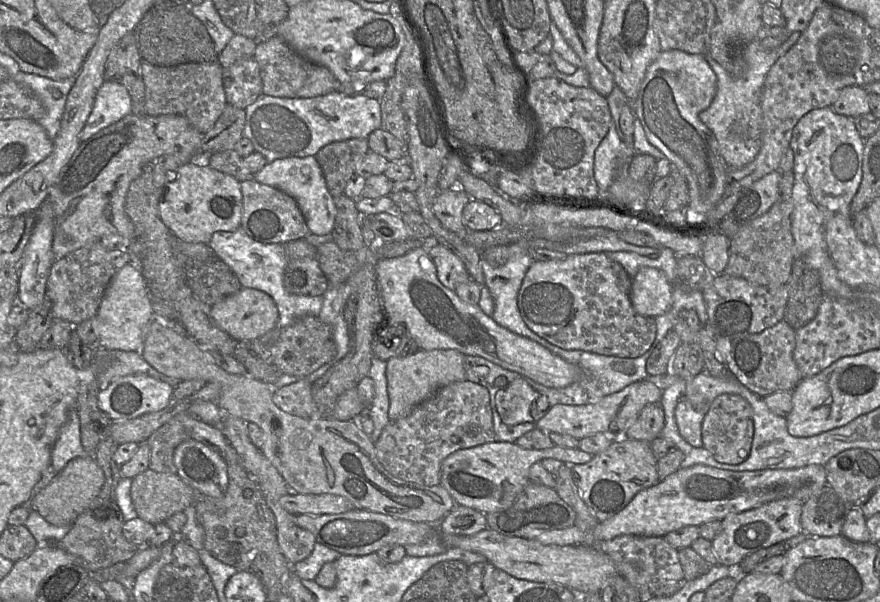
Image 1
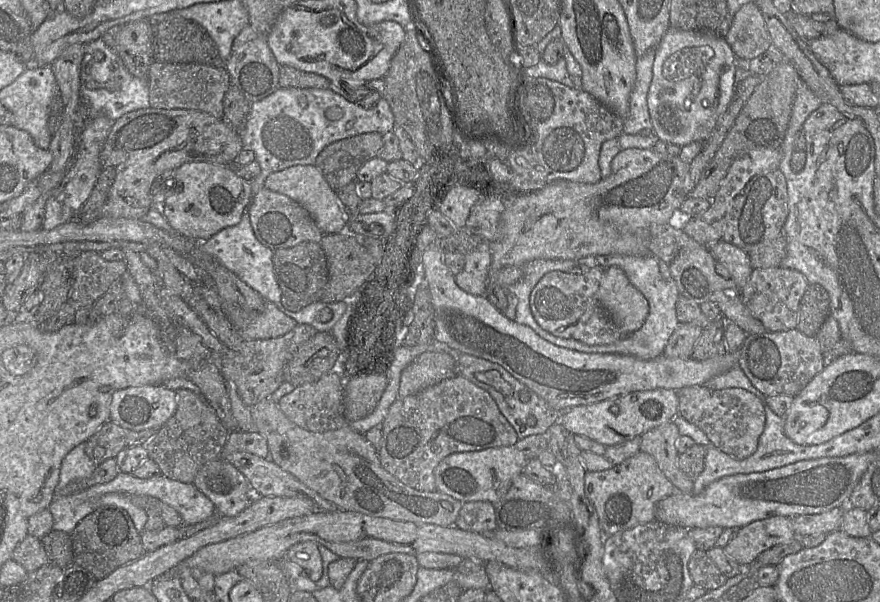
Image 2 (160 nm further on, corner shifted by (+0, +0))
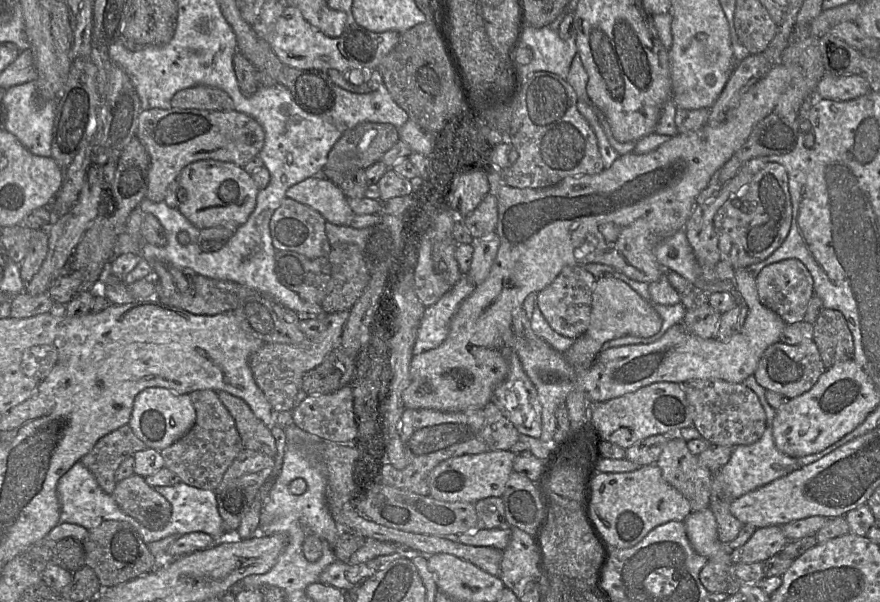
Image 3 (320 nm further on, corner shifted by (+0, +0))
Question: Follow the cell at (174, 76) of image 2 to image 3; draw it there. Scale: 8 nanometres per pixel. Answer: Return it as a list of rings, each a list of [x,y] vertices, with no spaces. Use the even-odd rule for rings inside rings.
[[[198,85],[185,88],[171,99],[173,108],[230,111],[234,109],[233,100],[223,90],[215,87]]]

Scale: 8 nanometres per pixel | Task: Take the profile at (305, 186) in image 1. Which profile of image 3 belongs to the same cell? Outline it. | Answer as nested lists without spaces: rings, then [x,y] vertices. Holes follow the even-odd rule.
[[[323,175],[307,178],[291,186],[286,196],[311,207],[335,225],[345,225],[353,214],[339,186]]]

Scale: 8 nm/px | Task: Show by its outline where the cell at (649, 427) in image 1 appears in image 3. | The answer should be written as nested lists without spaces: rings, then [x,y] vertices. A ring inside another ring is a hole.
[[[672,436],[656,465],[663,479],[689,501],[692,511],[709,507],[713,473],[699,463],[683,438]]]

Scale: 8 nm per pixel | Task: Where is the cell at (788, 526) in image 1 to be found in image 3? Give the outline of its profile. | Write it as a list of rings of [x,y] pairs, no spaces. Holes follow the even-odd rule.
[[[781,526],[757,528],[744,545],[730,551],[730,557],[733,563],[763,563],[780,553],[788,541]]]

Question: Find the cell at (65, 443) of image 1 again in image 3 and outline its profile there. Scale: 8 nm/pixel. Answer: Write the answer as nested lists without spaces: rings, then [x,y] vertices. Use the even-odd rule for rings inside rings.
[[[76,462],[58,481],[57,494],[60,501],[59,523],[81,526],[87,530],[96,528],[104,521],[121,521],[130,525],[130,516],[123,513],[111,495],[105,493],[97,484],[93,474],[82,464]]]

